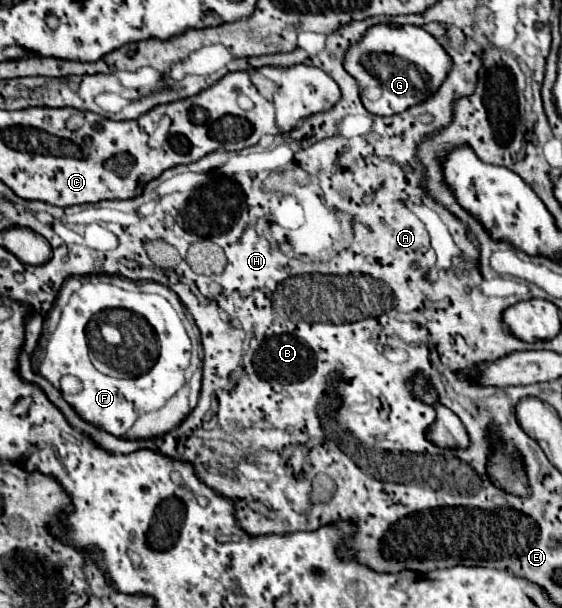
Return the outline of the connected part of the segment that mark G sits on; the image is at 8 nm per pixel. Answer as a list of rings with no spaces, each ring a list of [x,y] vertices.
[[[376,24],[346,50],[342,66],[358,82],[364,108],[378,116],[390,116],[430,98],[450,70],[450,56],[418,26]]]

